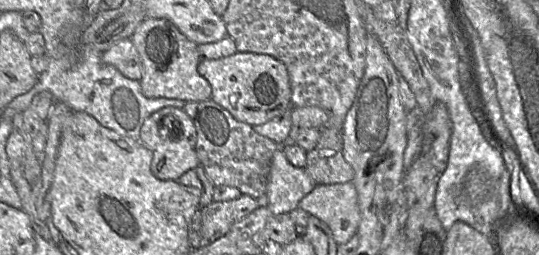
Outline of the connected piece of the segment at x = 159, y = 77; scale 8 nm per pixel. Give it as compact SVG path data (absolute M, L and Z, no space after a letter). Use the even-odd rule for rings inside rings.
M145 18L130 38L143 65L141 92L147 98L179 99L185 102L211 100L209 82L197 71L200 62L197 44L184 36L167 19Z

